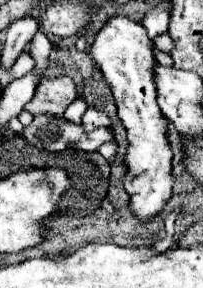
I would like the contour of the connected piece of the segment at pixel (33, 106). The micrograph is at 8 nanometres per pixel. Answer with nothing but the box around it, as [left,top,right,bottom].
[25,79,77,117]

